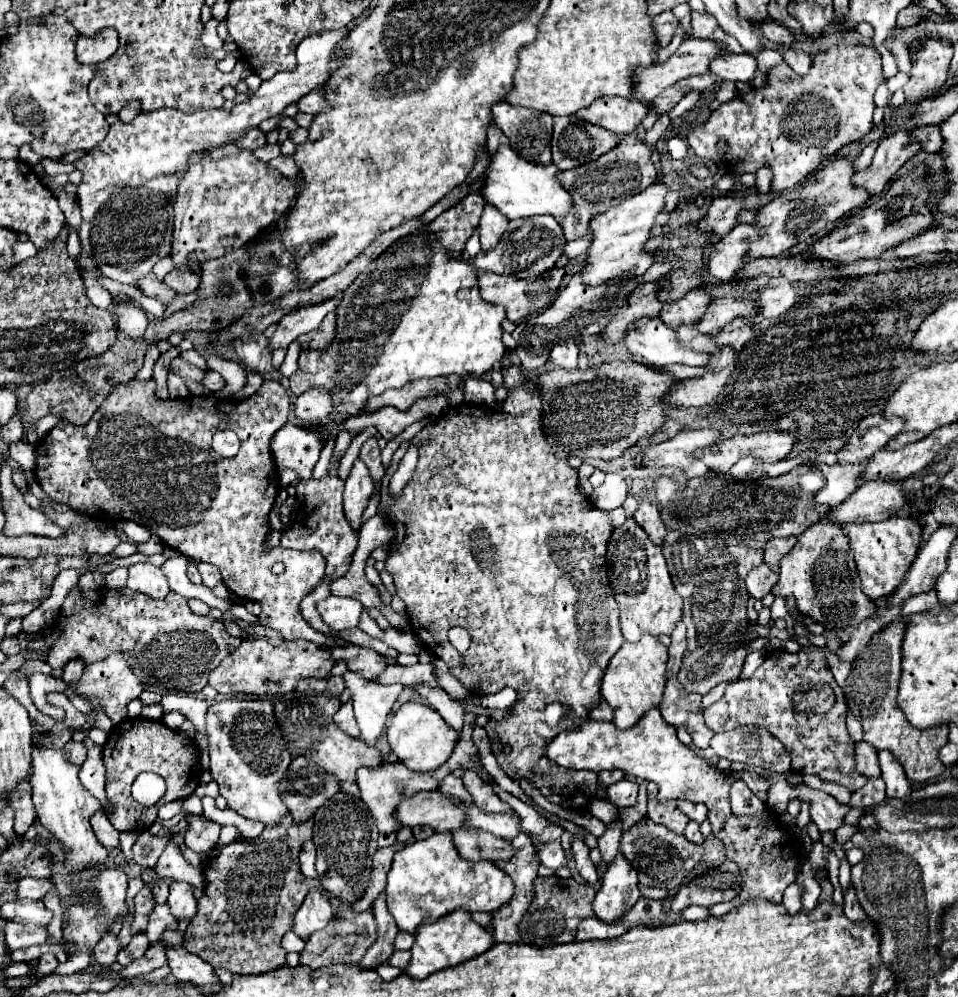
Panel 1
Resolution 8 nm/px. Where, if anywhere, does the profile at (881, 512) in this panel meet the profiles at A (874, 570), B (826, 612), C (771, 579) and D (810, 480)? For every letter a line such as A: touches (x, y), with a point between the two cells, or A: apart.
A: touches (870, 521)
B: touches (832, 524)
C: apart
D: apart

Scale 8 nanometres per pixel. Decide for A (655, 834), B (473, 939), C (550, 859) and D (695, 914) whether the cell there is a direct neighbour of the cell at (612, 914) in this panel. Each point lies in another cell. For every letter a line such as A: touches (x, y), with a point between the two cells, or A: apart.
A: touches (632, 865)
B: apart
C: apart
D: apart

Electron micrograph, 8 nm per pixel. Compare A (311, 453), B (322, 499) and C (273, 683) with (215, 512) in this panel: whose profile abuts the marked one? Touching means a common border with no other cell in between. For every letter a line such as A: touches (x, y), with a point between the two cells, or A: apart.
A: touches (270, 449)
B: touches (308, 551)
C: touches (305, 640)

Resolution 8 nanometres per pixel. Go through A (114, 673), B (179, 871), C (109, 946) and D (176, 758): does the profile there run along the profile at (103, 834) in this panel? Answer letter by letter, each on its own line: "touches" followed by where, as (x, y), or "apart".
A: apart
B: apart
C: apart
D: touches (111, 823)

